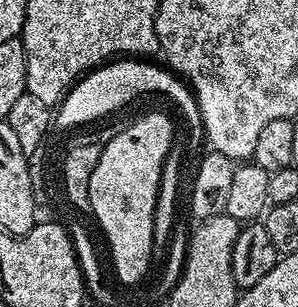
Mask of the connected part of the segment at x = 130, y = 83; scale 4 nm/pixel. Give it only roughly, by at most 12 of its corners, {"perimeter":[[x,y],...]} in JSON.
{"perimeter":[[116,59],[60,102],[64,129],[96,121],[139,93],[184,106],[188,85],[144,59]]}

